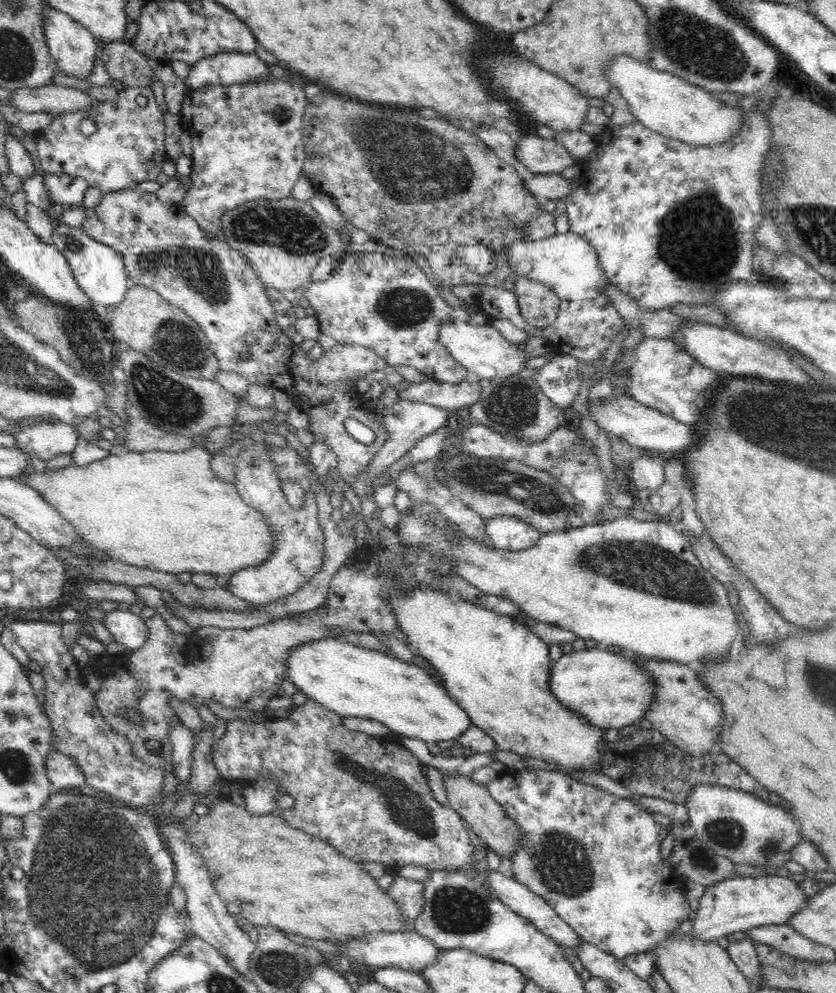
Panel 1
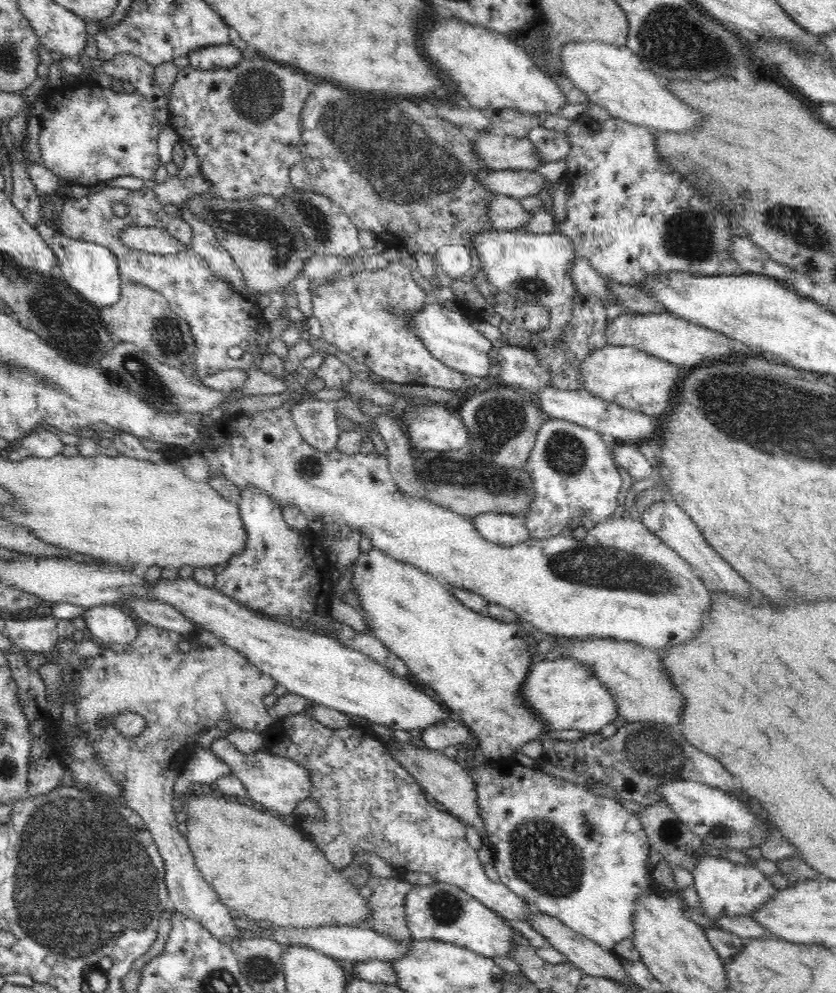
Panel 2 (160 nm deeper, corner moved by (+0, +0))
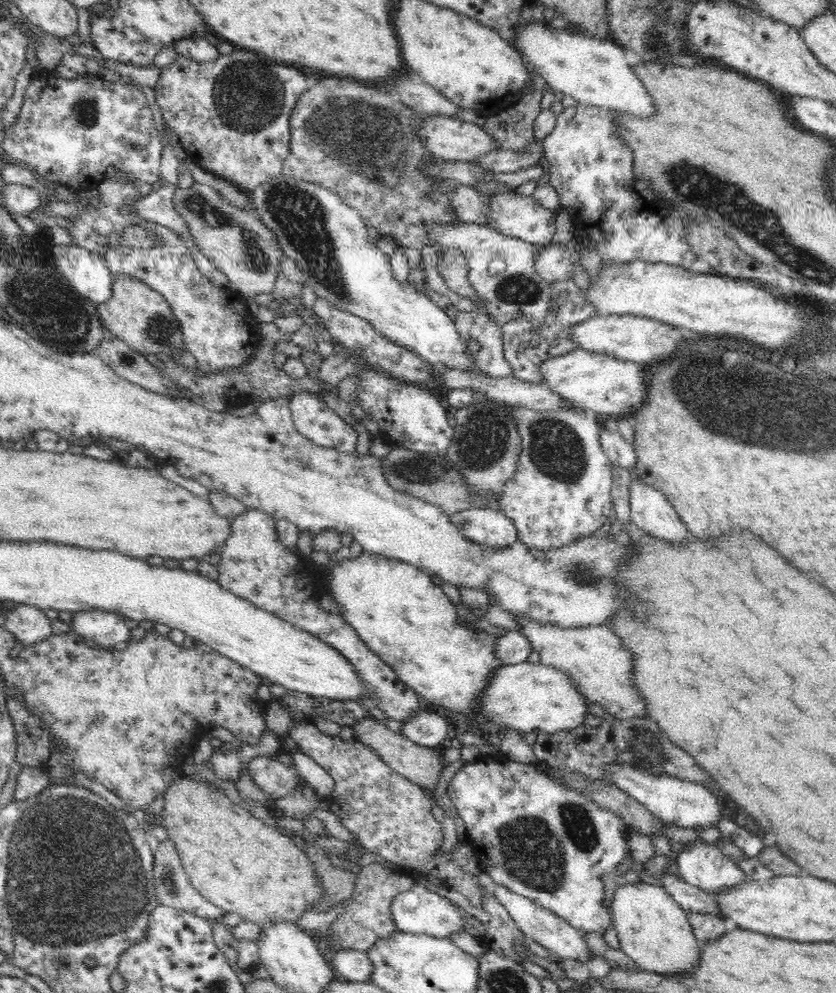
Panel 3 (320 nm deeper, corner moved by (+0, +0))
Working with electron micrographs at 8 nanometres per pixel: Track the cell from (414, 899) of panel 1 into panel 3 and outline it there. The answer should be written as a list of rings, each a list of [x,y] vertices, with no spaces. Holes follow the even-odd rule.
[[[382,861],[370,863],[356,869],[356,888],[350,904],[344,908],[341,917],[330,924],[324,931],[325,938],[320,938],[320,951],[325,956],[331,956],[340,949],[367,951],[380,937],[390,936],[397,930],[391,917],[391,904],[394,896],[411,890],[417,884],[415,876],[402,876],[394,870],[384,867]]]

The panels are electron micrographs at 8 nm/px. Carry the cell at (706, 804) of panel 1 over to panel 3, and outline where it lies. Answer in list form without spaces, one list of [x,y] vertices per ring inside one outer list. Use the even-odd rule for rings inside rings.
[[[612,764],[606,772],[610,777],[610,783],[614,783],[613,786],[630,795],[634,801],[643,804],[652,815],[664,823],[689,829],[716,828],[718,820],[724,818],[721,812],[723,808],[716,796],[700,783],[684,781],[666,774],[656,776],[628,764]]]

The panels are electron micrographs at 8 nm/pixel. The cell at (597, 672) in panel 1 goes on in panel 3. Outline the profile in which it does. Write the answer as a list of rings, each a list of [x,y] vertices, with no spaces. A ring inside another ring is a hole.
[[[529,661],[500,665],[479,696],[479,714],[487,720],[509,725],[520,732],[554,734],[559,730],[572,730],[584,725],[587,702],[577,691],[569,674],[551,666]]]

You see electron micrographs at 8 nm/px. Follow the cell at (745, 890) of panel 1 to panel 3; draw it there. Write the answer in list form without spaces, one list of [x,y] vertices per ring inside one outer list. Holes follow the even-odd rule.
[[[704,841],[686,843],[682,851],[677,854],[673,867],[684,882],[691,886],[702,888],[707,894],[722,894],[734,888],[740,882],[746,882],[746,872],[740,870],[733,858],[727,857],[714,845]]]

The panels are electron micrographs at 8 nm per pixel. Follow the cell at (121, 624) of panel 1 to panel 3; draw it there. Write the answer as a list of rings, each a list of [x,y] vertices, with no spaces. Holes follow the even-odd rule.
[[[105,611],[75,612],[69,628],[82,639],[97,642],[101,648],[124,642],[124,638],[120,638],[122,632],[126,632],[126,643],[130,640],[130,629],[116,618],[116,614],[107,614]]]

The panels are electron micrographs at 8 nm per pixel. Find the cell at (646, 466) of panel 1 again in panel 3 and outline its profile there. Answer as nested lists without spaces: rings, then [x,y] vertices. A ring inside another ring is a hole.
[[[600,424],[599,441],[612,464],[628,470],[635,468],[637,456],[634,447],[626,442],[614,425]]]

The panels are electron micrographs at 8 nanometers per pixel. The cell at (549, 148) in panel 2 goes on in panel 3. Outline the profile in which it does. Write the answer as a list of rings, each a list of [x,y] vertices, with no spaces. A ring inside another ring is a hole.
[[[535,140],[526,151],[512,151],[511,149],[494,149],[480,155],[475,163],[485,170],[494,173],[518,172],[522,168],[530,168],[540,164],[540,156],[543,152],[543,140]],[[541,141],[541,143],[538,143]]]

